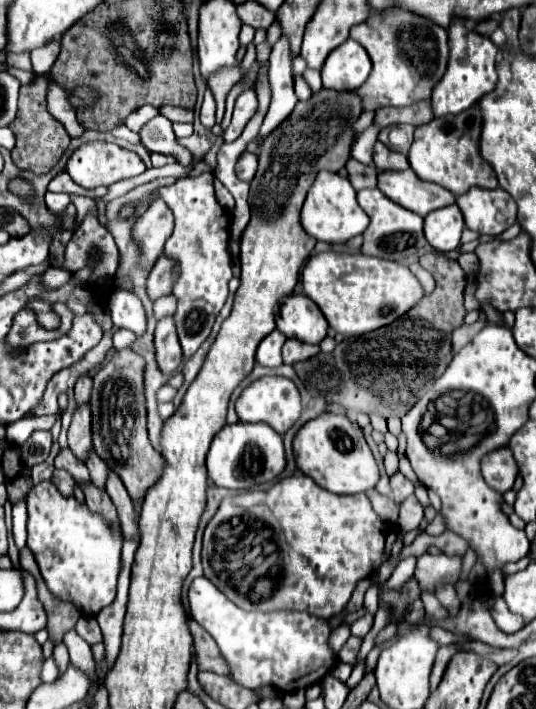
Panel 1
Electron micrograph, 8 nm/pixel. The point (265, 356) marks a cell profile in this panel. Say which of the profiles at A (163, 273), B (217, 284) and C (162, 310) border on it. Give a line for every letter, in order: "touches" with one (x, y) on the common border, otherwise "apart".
A: apart
B: apart
C: apart

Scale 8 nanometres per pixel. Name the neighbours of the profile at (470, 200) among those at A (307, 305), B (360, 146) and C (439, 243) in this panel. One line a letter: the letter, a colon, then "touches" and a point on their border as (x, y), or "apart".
A: apart
B: apart
C: touches (462, 214)

